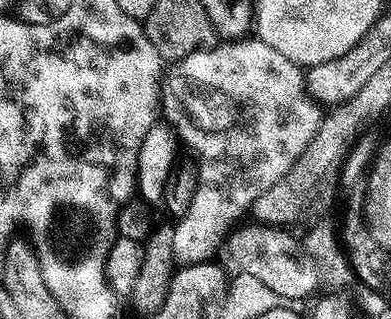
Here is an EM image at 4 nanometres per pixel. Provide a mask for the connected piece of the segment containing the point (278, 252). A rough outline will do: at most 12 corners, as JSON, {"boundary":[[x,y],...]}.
{"boundary":[[239,225],[231,274],[283,300],[319,289],[318,269],[286,228]]}

